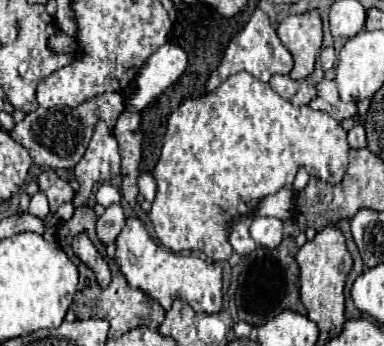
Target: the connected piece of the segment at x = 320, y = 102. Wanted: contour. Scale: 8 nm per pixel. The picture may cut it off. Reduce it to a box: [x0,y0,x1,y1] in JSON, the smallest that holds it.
[309,80,363,122]

